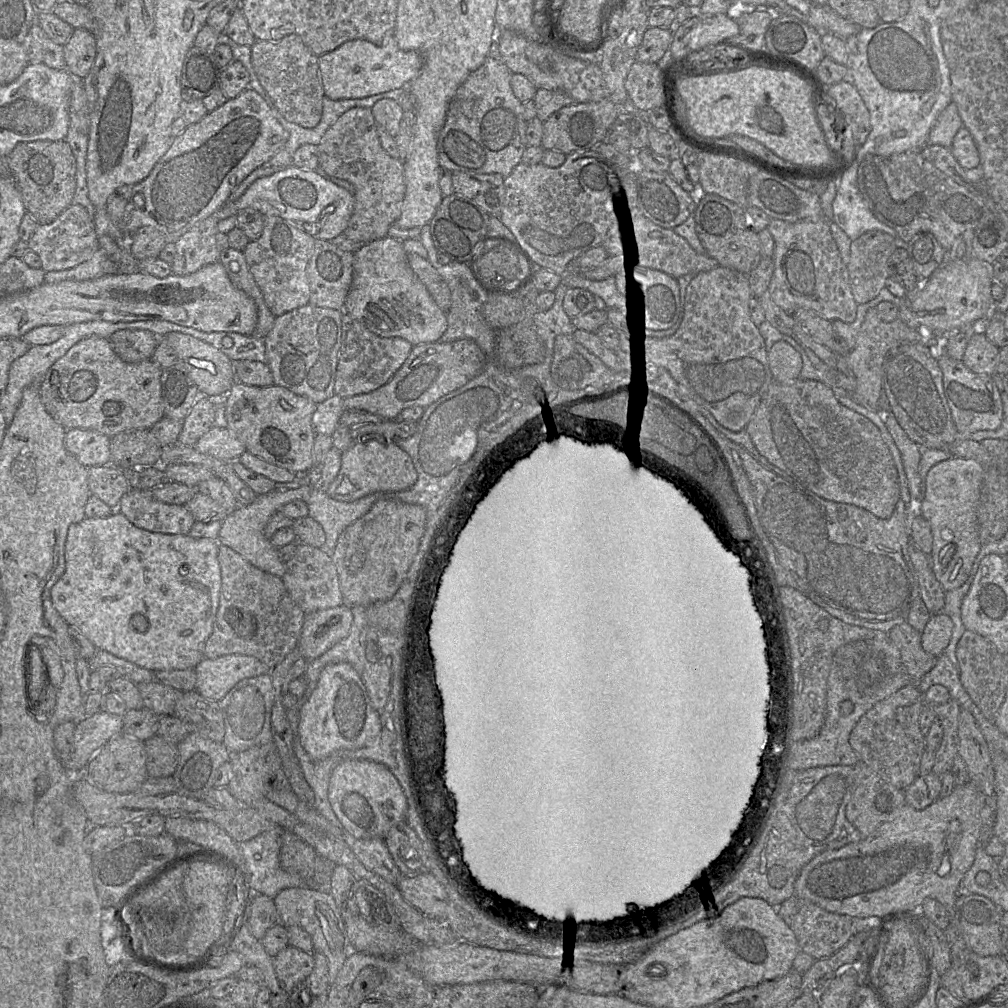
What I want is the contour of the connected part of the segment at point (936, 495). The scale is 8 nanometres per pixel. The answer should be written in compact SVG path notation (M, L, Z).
M951 457L932 466L926 476L926 492L919 502L919 513L928 521L931 527L932 552L930 558L932 570L946 592L960 587L967 581L973 561L981 549L977 507L984 472L985 468L976 460Z

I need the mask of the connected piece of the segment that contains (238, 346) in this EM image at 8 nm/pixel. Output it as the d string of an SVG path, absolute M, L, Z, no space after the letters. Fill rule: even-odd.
M183 326L184 334L202 340L225 354L233 362L259 361L267 364L264 338L242 335L236 332L203 332Z

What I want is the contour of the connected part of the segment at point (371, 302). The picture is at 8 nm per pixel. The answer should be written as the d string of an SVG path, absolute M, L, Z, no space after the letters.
M388 235L355 252L353 279L343 312L379 337L399 337L413 346L438 342L447 329L446 314L411 269L407 255L402 242Z

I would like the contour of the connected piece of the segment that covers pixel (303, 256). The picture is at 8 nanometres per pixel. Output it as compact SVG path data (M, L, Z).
M264 215L262 235L250 241L244 256L264 301L277 317L309 303L310 285L306 274L307 264L314 250L315 238L275 215Z

